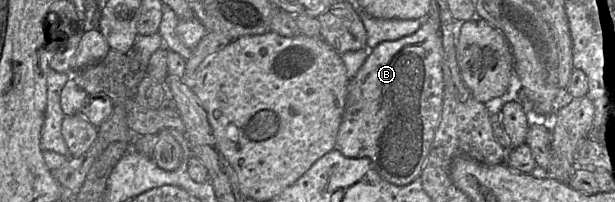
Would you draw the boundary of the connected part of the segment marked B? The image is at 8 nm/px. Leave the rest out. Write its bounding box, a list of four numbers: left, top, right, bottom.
[336,16,443,186]

